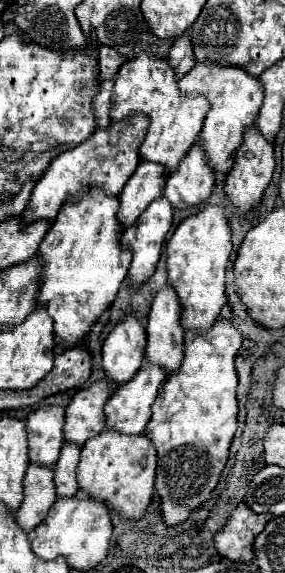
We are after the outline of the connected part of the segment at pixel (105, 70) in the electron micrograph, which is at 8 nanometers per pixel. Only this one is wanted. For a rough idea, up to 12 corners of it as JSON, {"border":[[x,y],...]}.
{"border":[[98,46],[100,80],[114,80],[128,56]]}

